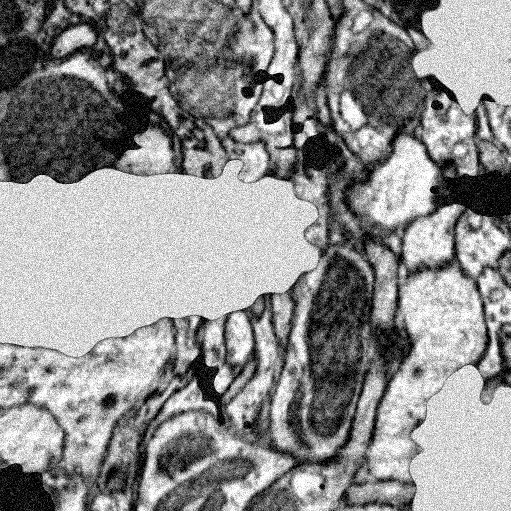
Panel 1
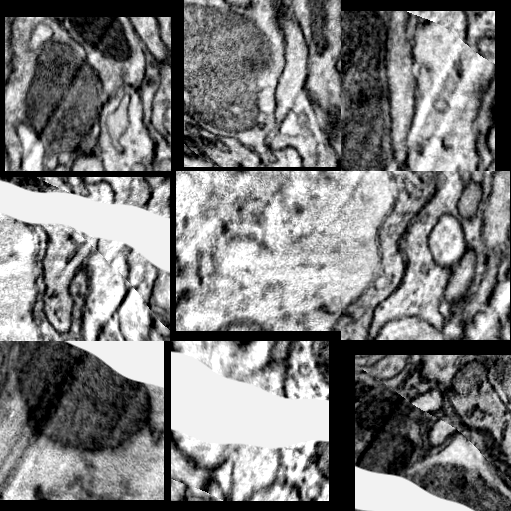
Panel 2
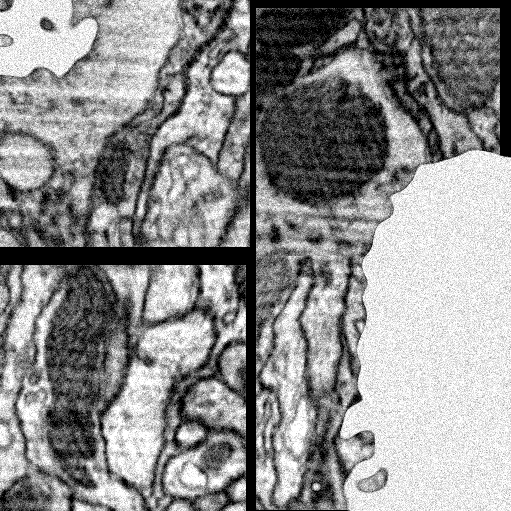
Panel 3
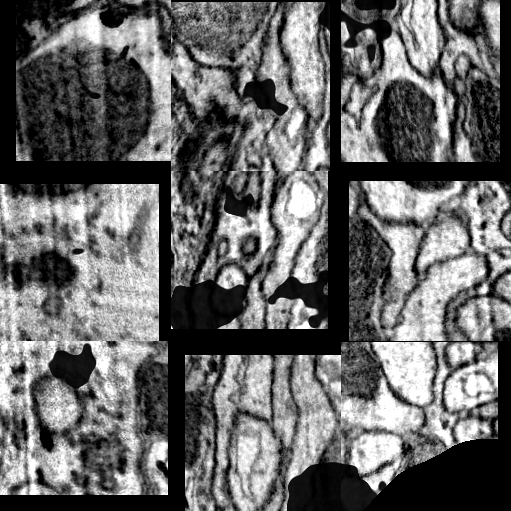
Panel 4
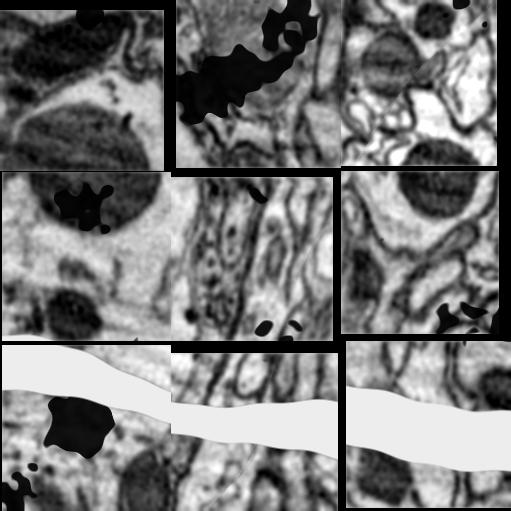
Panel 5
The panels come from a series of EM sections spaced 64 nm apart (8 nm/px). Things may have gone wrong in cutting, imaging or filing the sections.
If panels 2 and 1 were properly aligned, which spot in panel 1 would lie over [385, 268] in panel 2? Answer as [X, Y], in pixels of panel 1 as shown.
[179, 355]

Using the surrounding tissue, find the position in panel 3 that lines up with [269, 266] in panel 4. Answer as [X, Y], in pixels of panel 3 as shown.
[13, 324]

